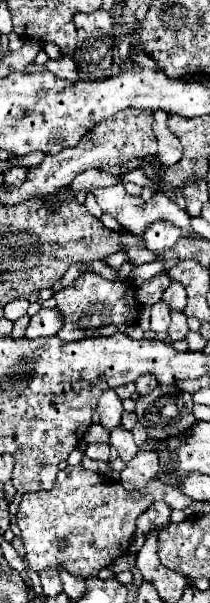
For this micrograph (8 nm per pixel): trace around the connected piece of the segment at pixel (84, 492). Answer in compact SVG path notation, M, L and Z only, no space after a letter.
M82 466L60 470L52 490L24 494L16 514L16 524L22 530L22 542L32 570L42 572L46 568L58 570L64 566L74 576L97 577L102 568L128 552L130 538L136 530L136 518L154 500L168 502L172 510L184 510L194 504L178 488L162 484L158 478L150 480L136 492L128 492L112 478L90 472Z

